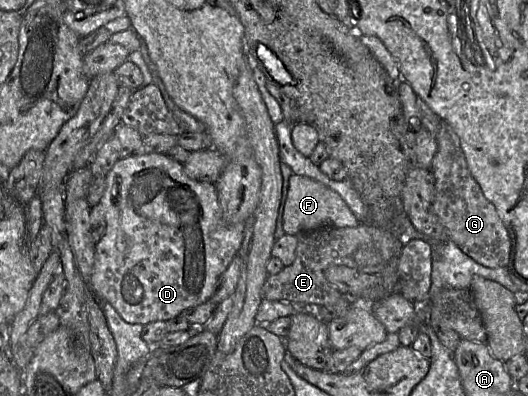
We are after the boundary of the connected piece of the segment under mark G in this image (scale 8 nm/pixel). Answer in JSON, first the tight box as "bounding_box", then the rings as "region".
{"bounding_box":[429,119,511,267],"region":[[[442,119],[436,141],[437,151],[429,169],[435,178],[432,209],[445,228],[447,239],[485,267],[509,266],[511,244],[508,231],[500,220],[495,206],[486,199],[479,184],[471,175],[458,135]]]}

